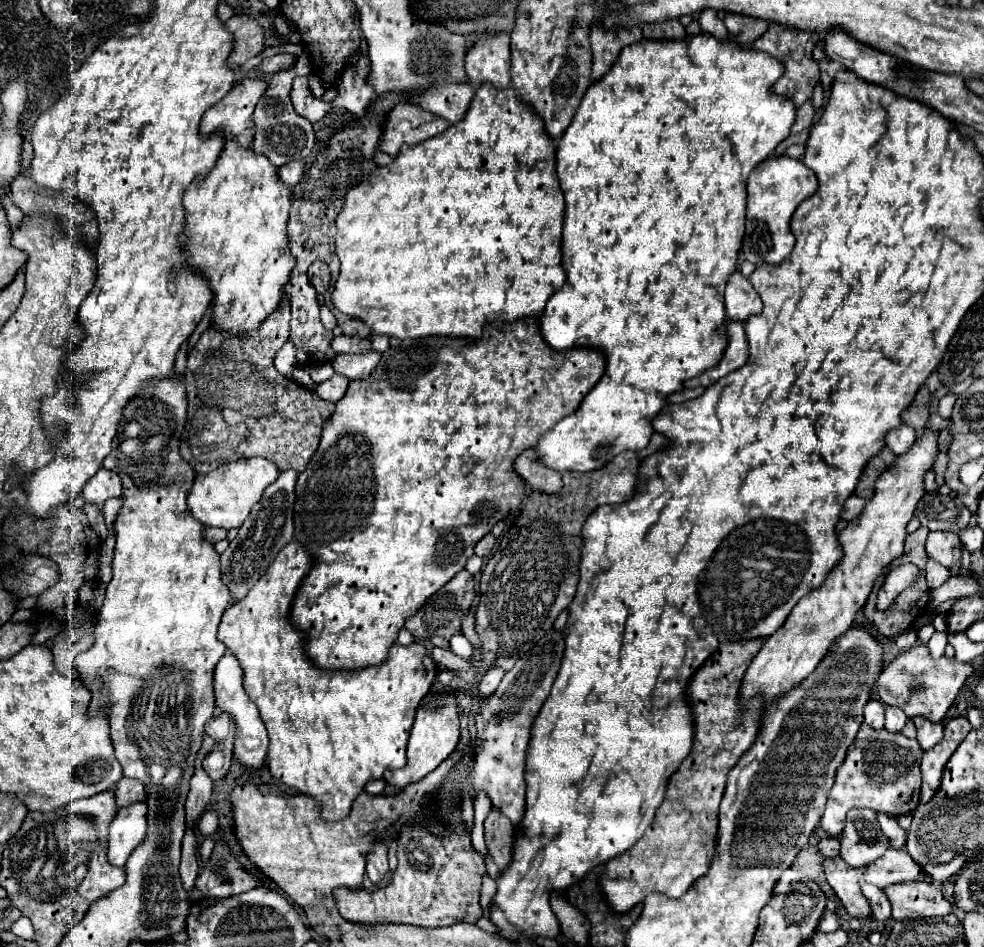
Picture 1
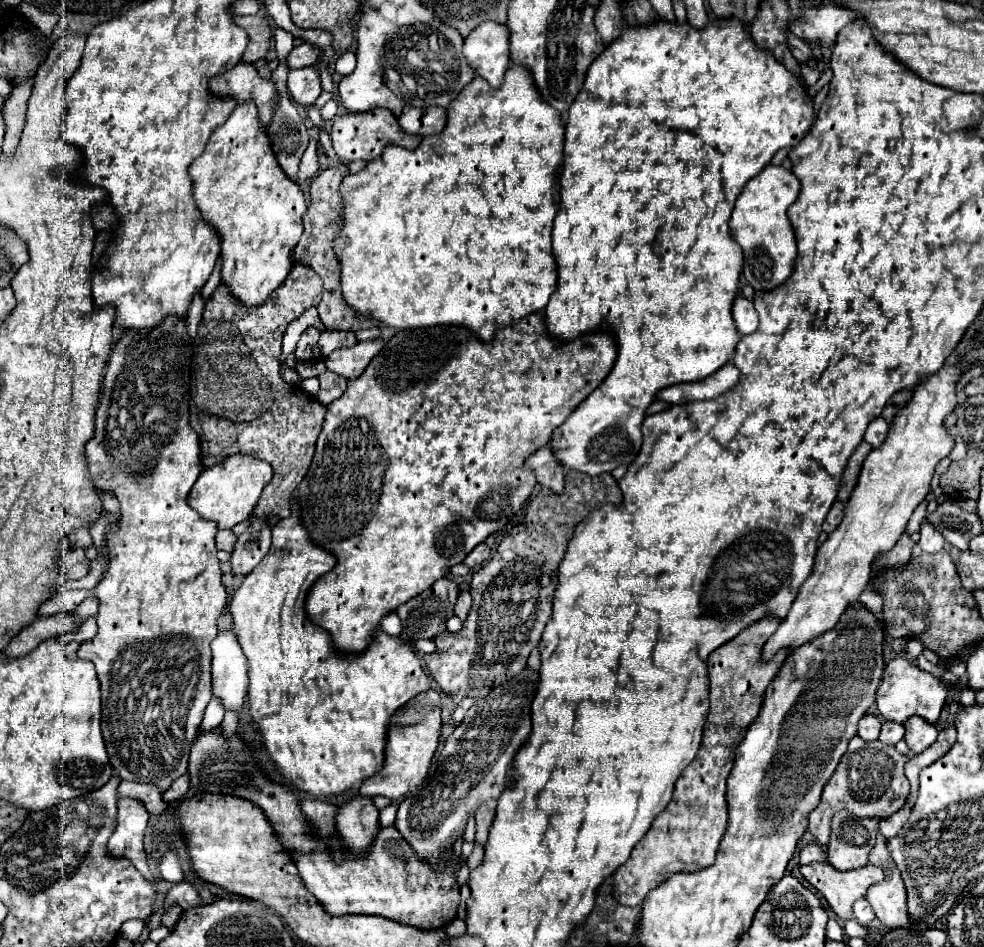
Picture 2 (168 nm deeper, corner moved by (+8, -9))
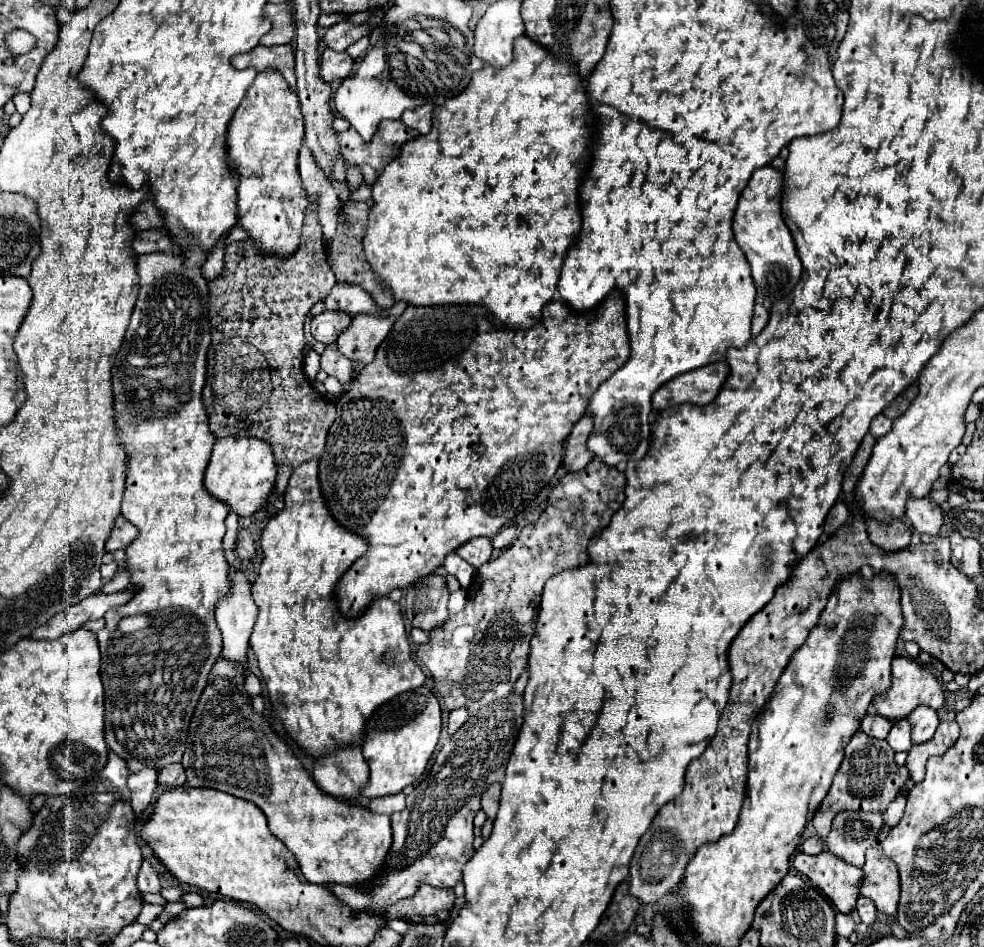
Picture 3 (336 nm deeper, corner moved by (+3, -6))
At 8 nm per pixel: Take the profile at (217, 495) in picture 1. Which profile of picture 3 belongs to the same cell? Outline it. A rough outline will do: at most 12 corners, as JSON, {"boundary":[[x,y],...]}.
{"boundary":[[257,437],[213,445],[205,487],[239,517],[273,493],[273,449]]}

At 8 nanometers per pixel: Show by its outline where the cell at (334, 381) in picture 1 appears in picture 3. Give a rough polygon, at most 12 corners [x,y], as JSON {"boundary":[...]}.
{"boundary":[[337,343],[321,353],[321,369],[345,385],[351,383],[351,361]]}

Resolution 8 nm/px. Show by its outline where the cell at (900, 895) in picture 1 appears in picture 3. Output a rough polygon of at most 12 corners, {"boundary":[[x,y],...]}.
{"boundary":[[883,833],[867,849],[859,891],[885,915],[895,915],[899,871],[881,853]]}

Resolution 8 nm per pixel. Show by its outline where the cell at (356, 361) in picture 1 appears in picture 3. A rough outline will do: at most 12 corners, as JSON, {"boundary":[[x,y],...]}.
{"boundary":[[359,313],[337,347],[351,361],[369,365],[395,317]]}

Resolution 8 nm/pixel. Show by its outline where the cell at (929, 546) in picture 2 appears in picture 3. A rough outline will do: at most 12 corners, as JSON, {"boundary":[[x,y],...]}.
{"boundary":[[909,497],[907,519],[919,533],[937,535],[941,507],[929,497]]}

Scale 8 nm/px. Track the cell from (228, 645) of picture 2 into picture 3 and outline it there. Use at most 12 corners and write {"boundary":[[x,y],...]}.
{"boundary":[[229,575],[229,595],[219,599],[215,619],[223,657],[247,661],[257,619],[251,581]]}

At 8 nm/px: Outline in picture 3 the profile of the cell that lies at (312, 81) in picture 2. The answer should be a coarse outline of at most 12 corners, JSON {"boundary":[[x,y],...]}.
{"boundary":[[325,49],[321,77],[327,83],[353,71],[347,51]]}

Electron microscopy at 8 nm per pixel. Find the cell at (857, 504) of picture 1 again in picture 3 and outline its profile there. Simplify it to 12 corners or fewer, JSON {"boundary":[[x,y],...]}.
{"boundary":[[839,501],[825,519],[825,533],[835,533],[847,519],[849,507]]}

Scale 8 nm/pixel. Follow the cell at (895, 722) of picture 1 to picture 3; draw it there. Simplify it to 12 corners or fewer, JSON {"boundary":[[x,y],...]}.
{"boundary":[[907,719],[895,721],[887,743],[893,751],[911,749]]}

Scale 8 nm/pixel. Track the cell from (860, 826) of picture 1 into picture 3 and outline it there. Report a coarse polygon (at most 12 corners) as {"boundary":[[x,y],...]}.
{"boundary":[[841,811],[825,847],[861,867],[881,813]]}

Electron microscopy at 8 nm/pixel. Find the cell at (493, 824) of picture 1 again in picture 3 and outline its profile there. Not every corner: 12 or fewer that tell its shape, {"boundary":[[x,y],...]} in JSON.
{"boundary":[[501,783],[489,785],[481,795],[481,809],[495,817],[499,809]]}

